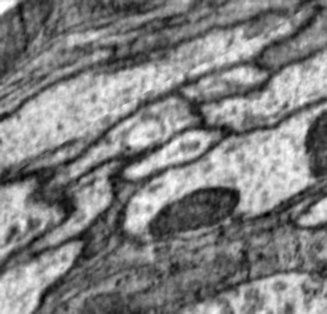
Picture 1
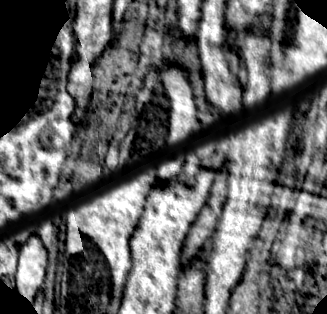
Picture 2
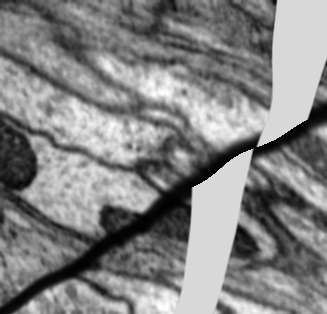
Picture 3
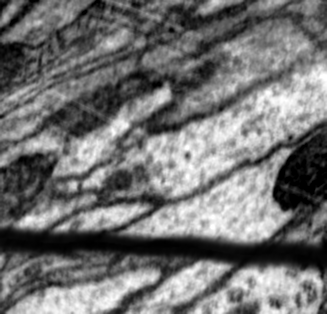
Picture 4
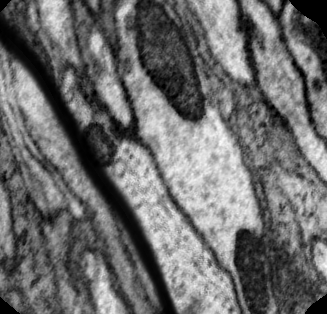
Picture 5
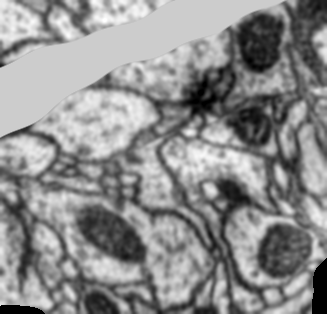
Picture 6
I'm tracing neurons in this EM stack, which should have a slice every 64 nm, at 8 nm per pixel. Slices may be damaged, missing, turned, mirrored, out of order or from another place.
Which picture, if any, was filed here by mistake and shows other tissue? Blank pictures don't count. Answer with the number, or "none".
6

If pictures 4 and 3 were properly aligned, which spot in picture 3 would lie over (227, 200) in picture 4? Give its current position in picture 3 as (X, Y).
(85, 175)

